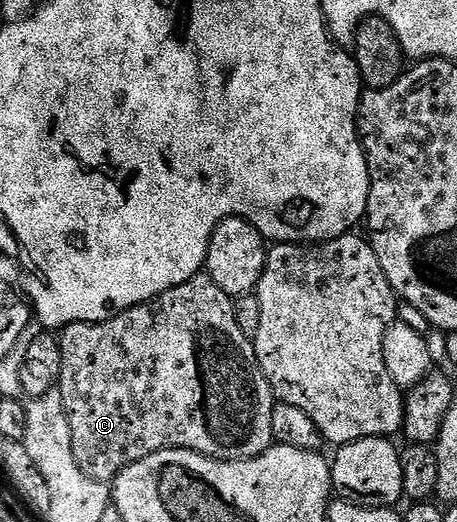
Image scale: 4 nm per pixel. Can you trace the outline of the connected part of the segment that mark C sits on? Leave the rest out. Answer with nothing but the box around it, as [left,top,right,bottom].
[60,274,276,482]

